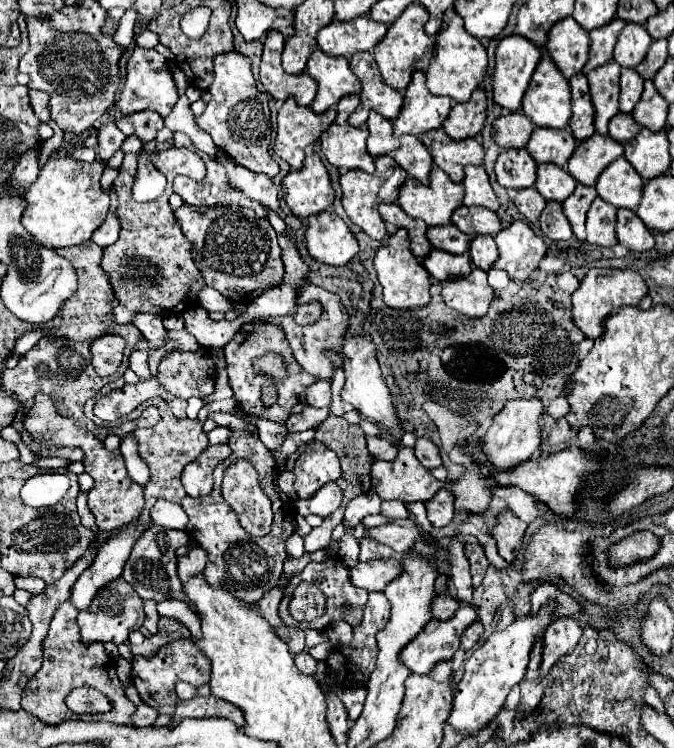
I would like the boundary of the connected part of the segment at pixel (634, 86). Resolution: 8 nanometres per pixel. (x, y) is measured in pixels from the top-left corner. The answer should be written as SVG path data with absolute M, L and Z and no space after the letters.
M633 68L621 70L621 96L619 96L619 108L623 114L631 114L635 104L639 102L643 92L643 80L637 76Z

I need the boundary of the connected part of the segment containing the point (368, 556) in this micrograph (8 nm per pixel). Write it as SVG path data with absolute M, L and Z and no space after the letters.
M369 538L361 540L361 552L359 552L361 562L373 560L373 558L391 558L391 556L393 556L391 548L385 548L385 546L377 544L375 540L369 540Z

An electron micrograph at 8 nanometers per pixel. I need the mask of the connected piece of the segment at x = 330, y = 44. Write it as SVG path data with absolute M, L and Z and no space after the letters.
M361 16L359 20L349 20L349 24L331 22L321 28L317 34L319 48L327 56L353 56L355 52L367 52L377 46L377 42L385 36L387 26L371 20L369 16Z

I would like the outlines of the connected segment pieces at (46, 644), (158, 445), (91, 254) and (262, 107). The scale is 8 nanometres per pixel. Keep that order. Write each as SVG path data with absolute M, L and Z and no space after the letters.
M69 600L57 606L55 616L53 616L51 626L49 626L49 634L45 636L45 640L41 644L41 648L43 648L43 666L27 682L27 686L23 690L23 710L31 712L33 716L37 716L45 724L61 724L65 720L87 718L87 716L73 714L65 706L65 696L73 688L89 686L89 688L95 688L95 690L103 692L113 702L113 710L105 714L105 722L129 724L131 714L135 712L135 704L131 700L127 700L127 696L123 692L123 686L121 686L121 682L117 678L117 672L115 672L115 658L111 658L105 652L101 642L83 644L81 634L79 634L79 626L77 626L77 614L79 614L79 610Z
M163 418L155 428L143 428L133 432L139 442L139 454L149 466L151 480L145 486L145 508L137 522L151 520L149 510L157 502L157 498L165 498L171 502L181 502L185 496L185 488L181 484L181 474L185 464L197 460L197 456L207 448L207 436L203 434L199 420L177 420L177 418Z
M87 240L83 244L77 244L71 248L61 248L57 252L61 252L61 256L71 260L73 268L77 270L79 290L77 290L77 296L73 296L73 300L65 302L65 308L61 308L61 316L57 316L57 320L46 322L49 326L41 326L41 328L47 332L47 336L53 336L49 330L55 328L57 338L65 338L65 340L73 340L73 342L87 342L89 340L89 344L101 336L113 334L113 328L117 326L117 322L113 318L113 306L111 306L113 288L99 266L101 256L103 256L103 248L99 248L95 242Z
M239 52L217 54L213 58L215 80L209 88L211 102L205 112L197 116L197 124L211 134L217 148L221 148L229 158L237 164L245 166L251 172L267 174L269 178L279 174L279 164L269 152L271 142L271 120L269 120L269 96L255 86L255 78L251 72L251 60Z

